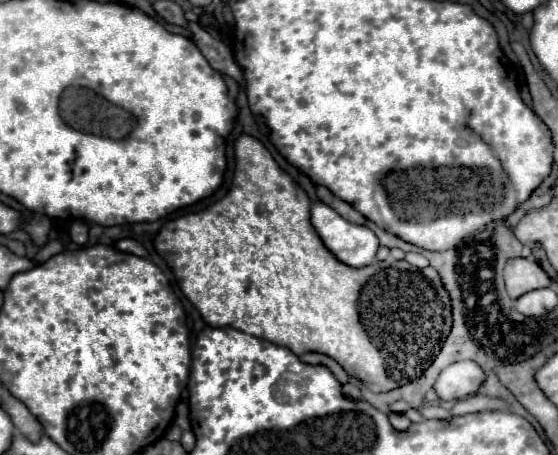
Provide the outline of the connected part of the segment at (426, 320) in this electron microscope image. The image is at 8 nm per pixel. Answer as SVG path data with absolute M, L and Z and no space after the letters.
M244 134L236 140L234 152L238 168L232 190L204 212L186 214L164 224L154 242L202 318L210 326L232 326L284 346L296 356L304 352L326 354L358 380L380 380L382 374L408 374L408 380L422 376L440 352L442 336L446 338L452 328L450 296L444 292L440 274L432 266L430 270L420 270L406 260L390 260L390 270L388 262L364 268L346 266L324 246L314 230L308 194L278 166L266 146Z

